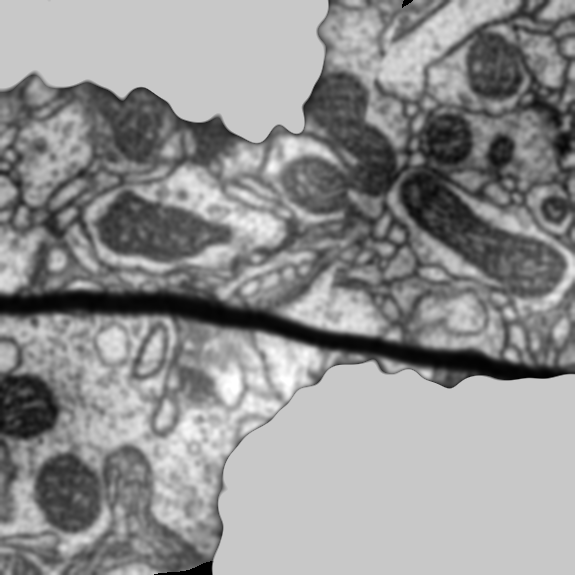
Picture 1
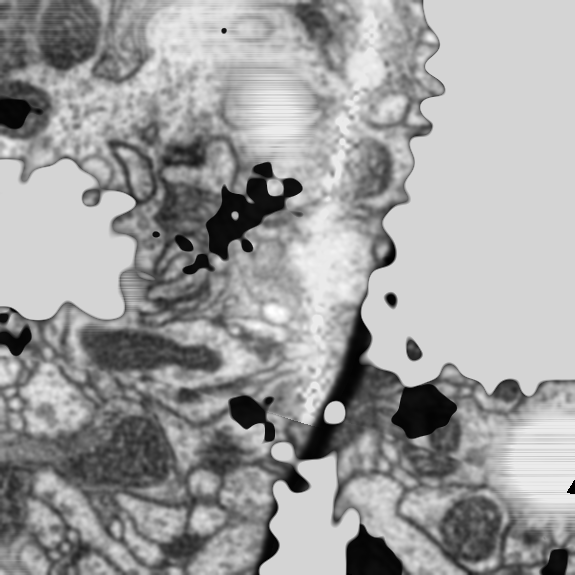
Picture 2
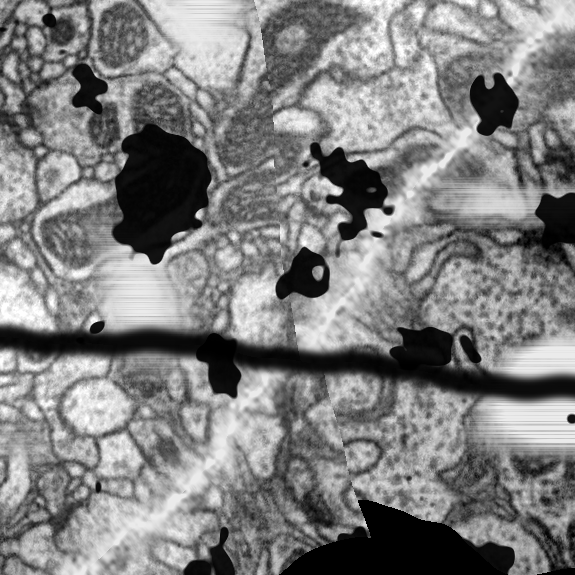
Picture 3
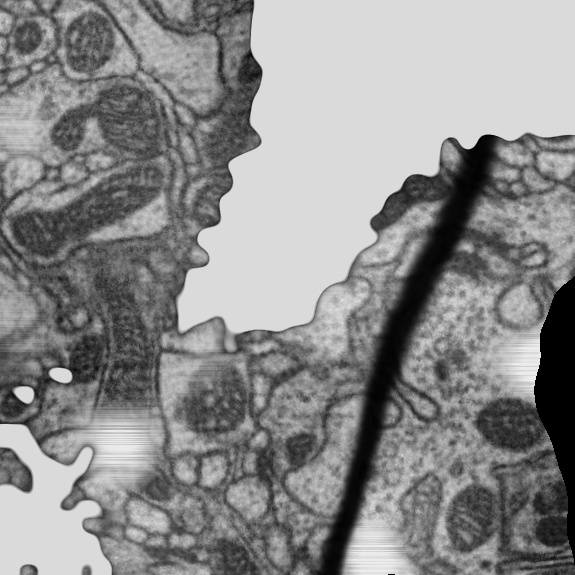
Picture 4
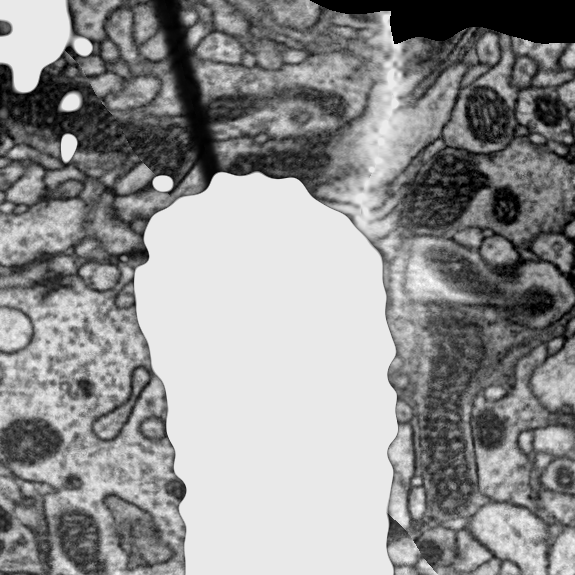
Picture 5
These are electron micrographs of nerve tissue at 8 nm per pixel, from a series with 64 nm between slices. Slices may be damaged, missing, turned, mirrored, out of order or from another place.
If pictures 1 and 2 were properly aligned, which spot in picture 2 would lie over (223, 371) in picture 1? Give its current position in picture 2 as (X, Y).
(213, 165)

